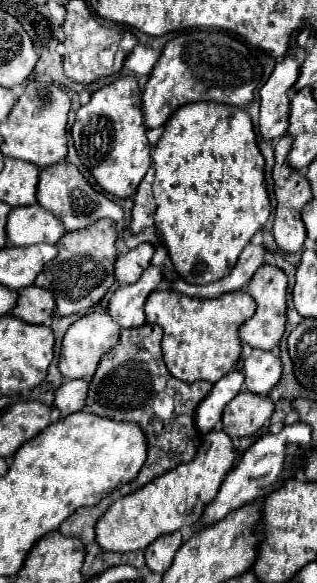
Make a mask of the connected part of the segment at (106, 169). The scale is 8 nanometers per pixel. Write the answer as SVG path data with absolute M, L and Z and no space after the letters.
M121 76L91 94L91 100L77 110L77 120L71 128L81 162L103 190L119 198L131 198L151 166L151 144L145 132L141 90L135 76Z

